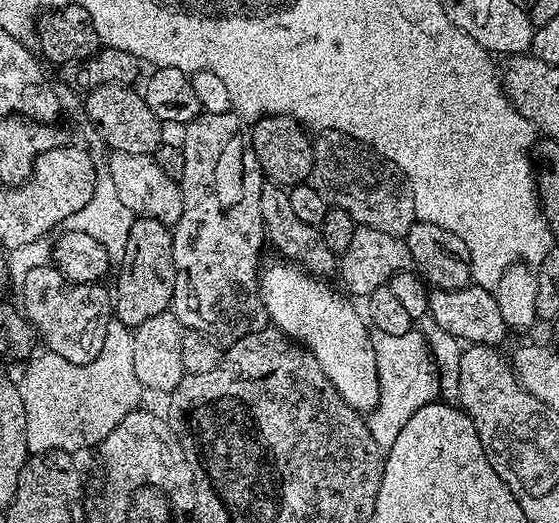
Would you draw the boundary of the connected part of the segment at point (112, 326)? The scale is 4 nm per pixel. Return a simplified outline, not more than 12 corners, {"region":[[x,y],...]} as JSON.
{"region":[[133,329],[77,366],[34,356],[17,383],[26,449],[97,447],[139,409]]}

